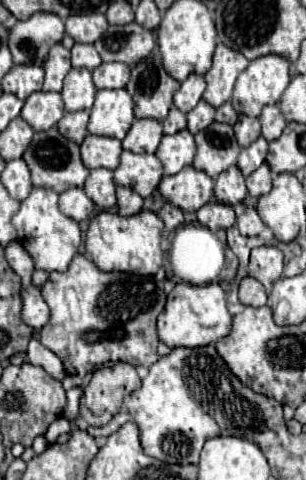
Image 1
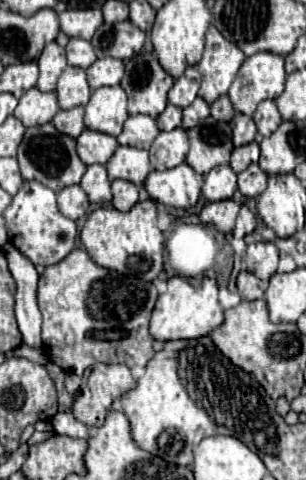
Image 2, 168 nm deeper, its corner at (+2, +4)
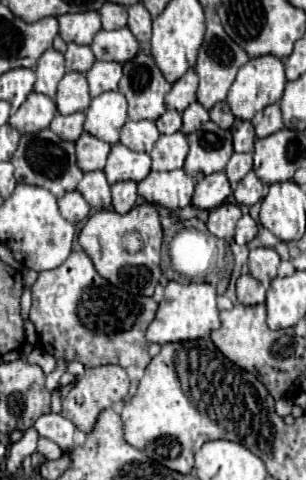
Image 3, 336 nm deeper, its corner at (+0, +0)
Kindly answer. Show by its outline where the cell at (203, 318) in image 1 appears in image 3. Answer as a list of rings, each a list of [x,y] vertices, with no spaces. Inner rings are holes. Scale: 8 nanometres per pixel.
[[[168,282],[164,290],[164,300],[158,304],[154,322],[146,330],[146,340],[156,344],[196,340],[208,336],[212,330],[220,328],[220,316],[216,308],[216,288],[206,282]]]

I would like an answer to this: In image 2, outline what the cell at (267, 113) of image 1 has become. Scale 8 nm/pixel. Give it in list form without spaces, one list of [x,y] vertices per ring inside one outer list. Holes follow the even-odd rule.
[[[264,100],[254,112],[254,122],[258,126],[260,136],[270,136],[282,122],[282,116],[274,104],[274,100]]]

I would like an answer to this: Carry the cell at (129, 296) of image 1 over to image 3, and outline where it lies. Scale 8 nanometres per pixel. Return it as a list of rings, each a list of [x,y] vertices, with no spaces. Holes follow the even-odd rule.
[[[72,252],[56,270],[40,272],[32,286],[30,322],[36,326],[42,350],[68,362],[78,360],[88,368],[102,364],[146,368],[150,356],[144,332],[154,314],[154,298],[132,296],[114,288],[94,270],[86,252]]]

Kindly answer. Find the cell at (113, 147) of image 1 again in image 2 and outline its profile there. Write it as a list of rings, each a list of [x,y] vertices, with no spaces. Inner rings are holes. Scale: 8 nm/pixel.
[[[84,130],[78,136],[78,156],[84,164],[106,164],[114,150],[118,148],[118,142],[110,134],[94,132],[94,130]]]

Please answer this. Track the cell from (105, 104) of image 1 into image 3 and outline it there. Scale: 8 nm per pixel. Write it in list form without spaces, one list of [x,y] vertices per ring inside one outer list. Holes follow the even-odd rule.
[[[104,92],[92,98],[90,108],[86,110],[84,130],[108,144],[116,144],[120,138],[120,128],[126,124],[126,98],[124,94]]]

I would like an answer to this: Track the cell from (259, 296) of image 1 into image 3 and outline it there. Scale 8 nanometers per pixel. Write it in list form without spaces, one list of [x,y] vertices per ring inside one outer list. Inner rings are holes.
[[[242,274],[236,282],[236,296],[242,304],[264,304],[264,286],[250,274]]]

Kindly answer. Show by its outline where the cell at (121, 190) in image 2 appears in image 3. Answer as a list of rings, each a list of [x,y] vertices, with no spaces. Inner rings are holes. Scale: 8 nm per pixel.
[[[116,182],[112,184],[112,206],[118,214],[126,214],[136,204],[136,182]]]

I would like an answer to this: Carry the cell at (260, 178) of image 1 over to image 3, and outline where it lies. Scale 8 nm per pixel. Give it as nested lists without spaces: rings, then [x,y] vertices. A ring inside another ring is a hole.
[[[248,172],[234,190],[236,204],[240,206],[252,206],[262,198],[262,182],[256,178],[254,172]]]

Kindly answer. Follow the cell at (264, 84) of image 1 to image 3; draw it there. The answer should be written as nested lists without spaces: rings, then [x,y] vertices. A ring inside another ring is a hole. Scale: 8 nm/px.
[[[270,54],[258,56],[258,58],[252,58],[248,64],[244,64],[240,68],[240,74],[236,76],[236,82],[228,90],[226,102],[230,104],[232,114],[236,118],[240,118],[240,120],[252,120],[256,112],[264,110],[264,106],[276,104],[282,98],[284,86],[286,86],[286,76],[284,76],[284,64],[282,64],[282,60],[276,58],[276,56],[270,56]]]

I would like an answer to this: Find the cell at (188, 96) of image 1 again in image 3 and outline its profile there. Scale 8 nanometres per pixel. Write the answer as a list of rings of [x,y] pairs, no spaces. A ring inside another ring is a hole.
[[[190,68],[180,80],[172,84],[172,90],[166,94],[166,108],[184,112],[196,100],[196,90],[198,90],[198,76],[194,68]]]

